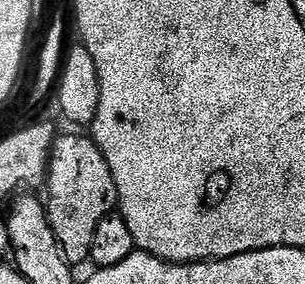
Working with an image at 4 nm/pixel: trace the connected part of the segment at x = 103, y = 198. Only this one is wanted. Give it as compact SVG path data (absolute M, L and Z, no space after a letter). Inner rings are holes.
M59 135L55 139L54 149L50 151L50 169L46 171L45 192L48 222L66 261L72 266L87 263L92 254L92 238L96 238L96 226L100 226L100 222L104 222L104 218L118 207L118 191L112 170L89 135Z

